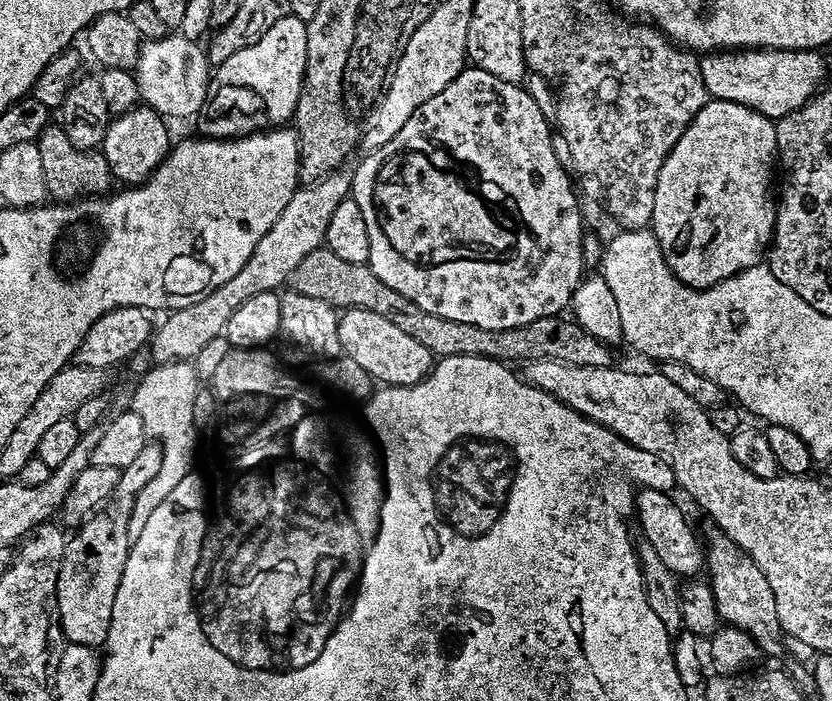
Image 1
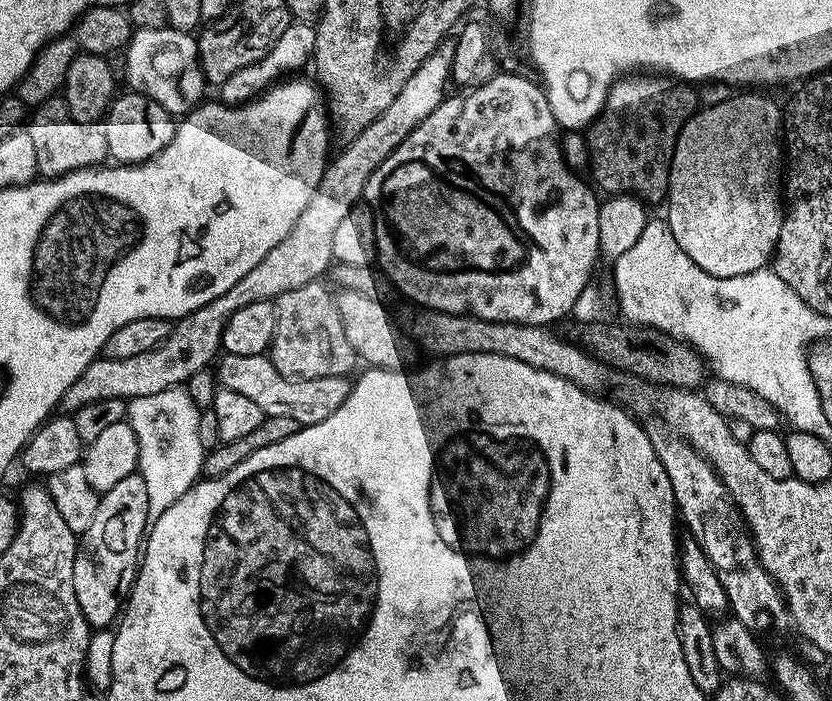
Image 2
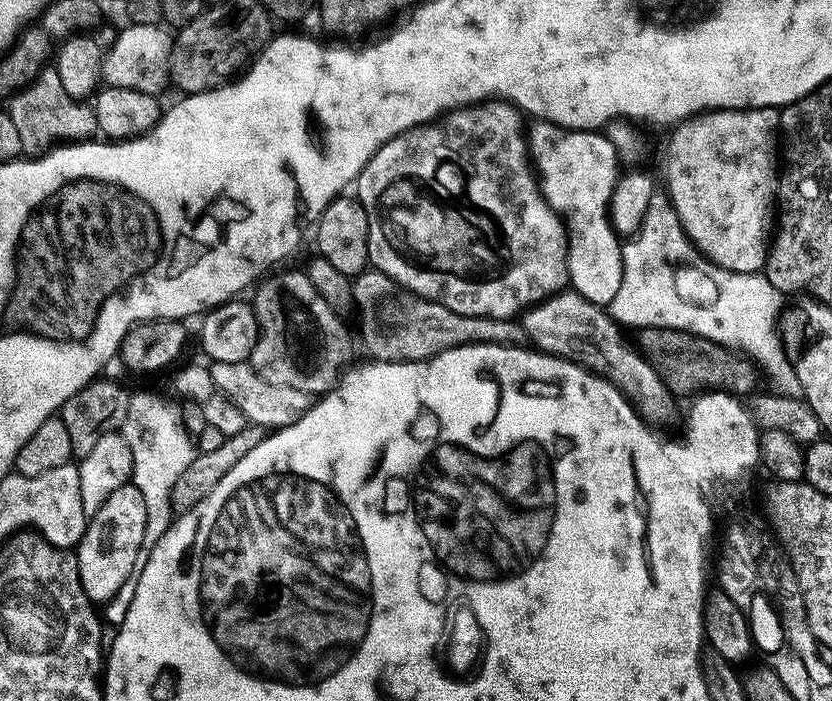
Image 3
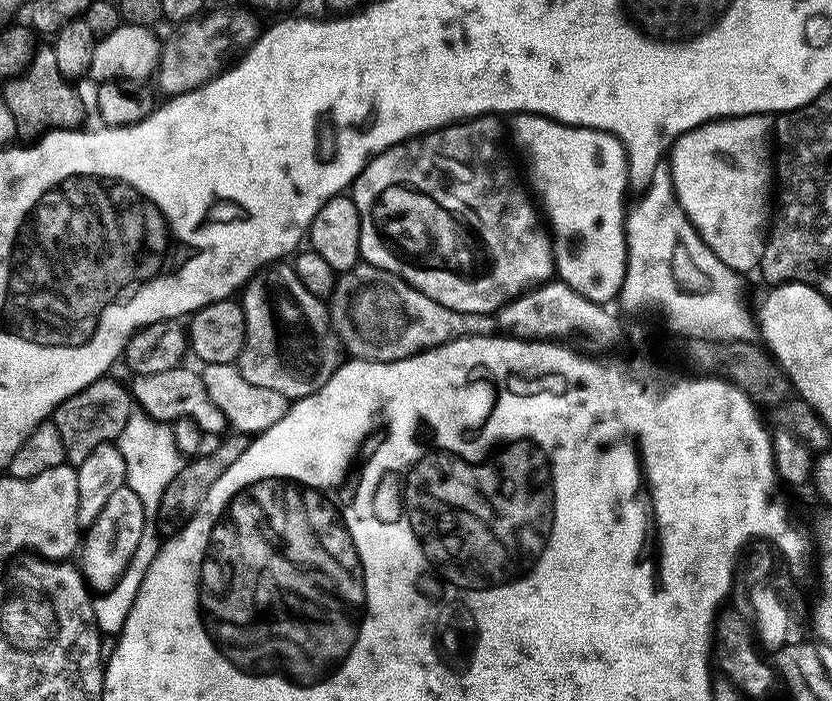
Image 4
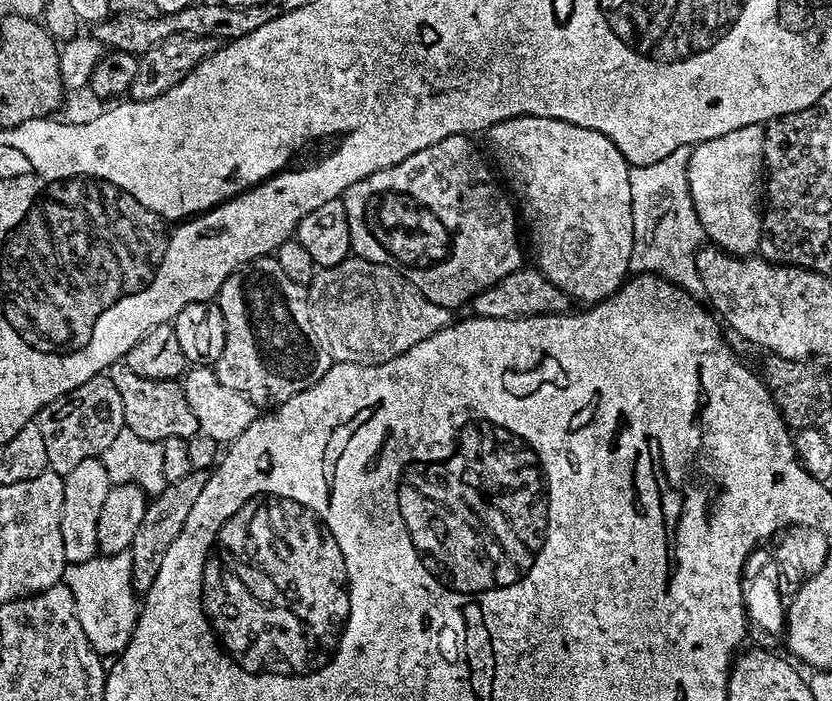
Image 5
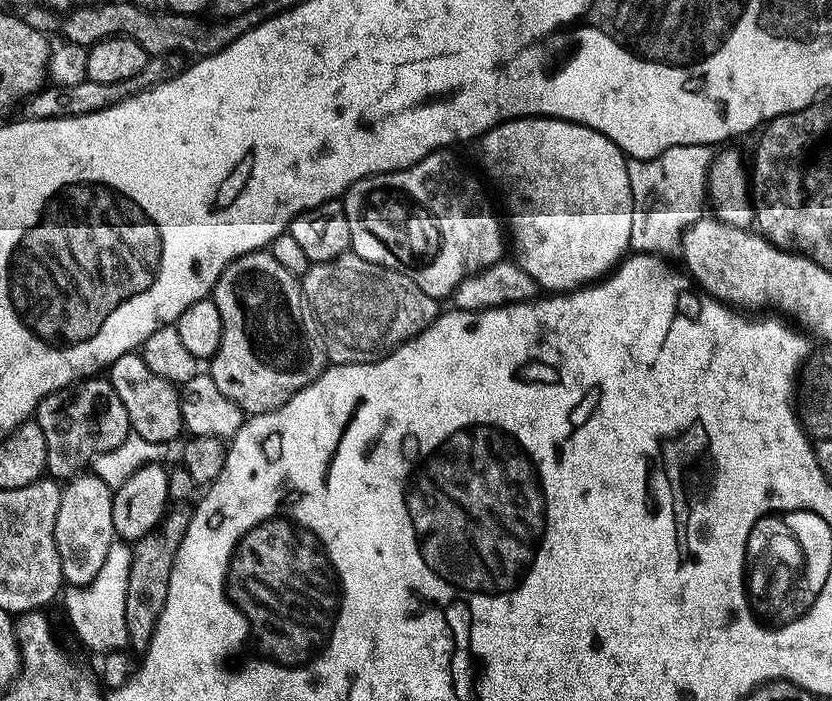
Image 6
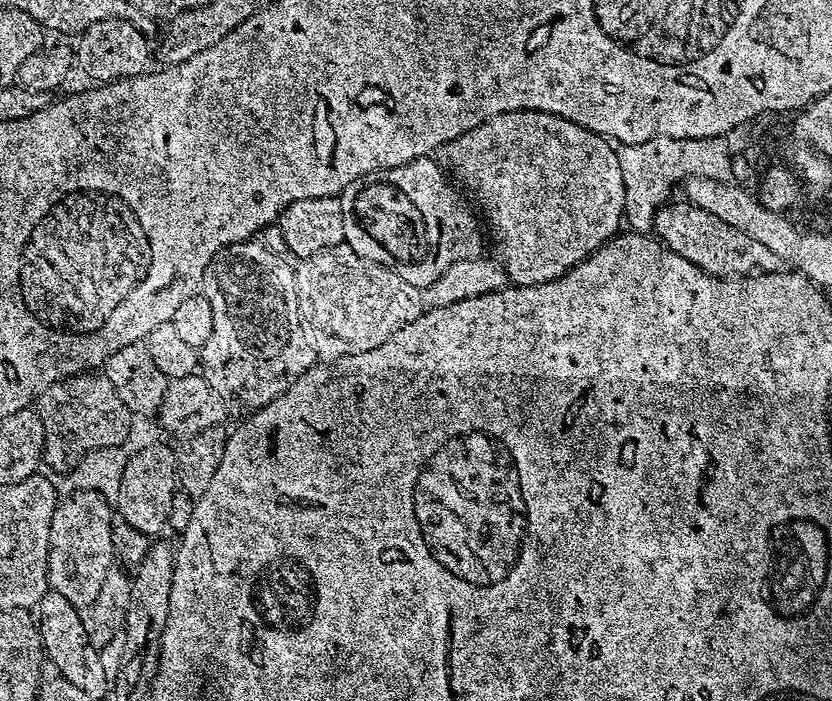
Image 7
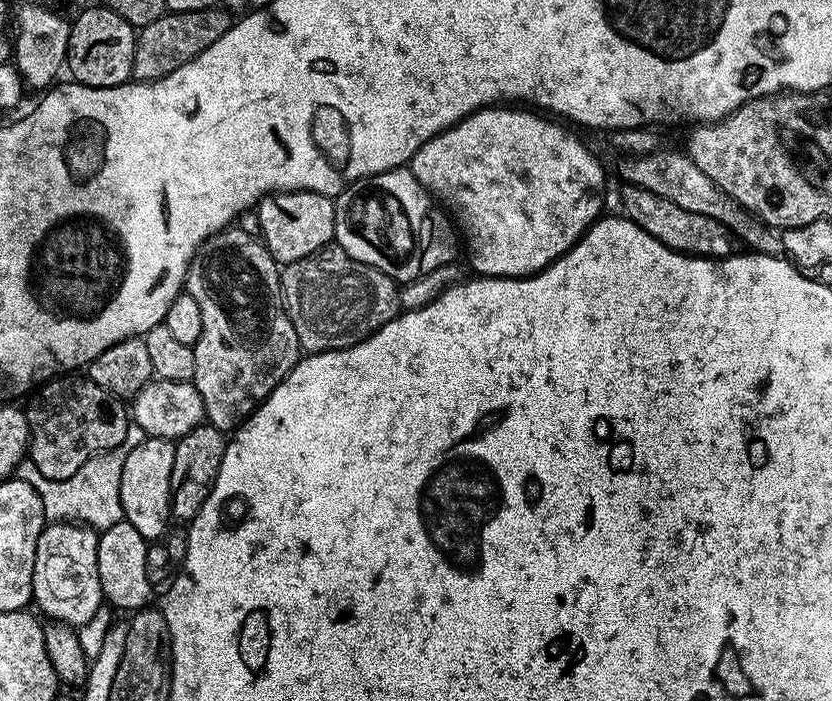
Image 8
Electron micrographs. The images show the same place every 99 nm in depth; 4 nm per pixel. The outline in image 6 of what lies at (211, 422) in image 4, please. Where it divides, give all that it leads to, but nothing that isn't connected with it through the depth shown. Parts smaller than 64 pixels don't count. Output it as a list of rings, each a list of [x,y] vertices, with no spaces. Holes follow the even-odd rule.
[[[139,351],[122,354],[122,358],[118,358],[107,369],[106,378],[114,386],[114,394],[122,398],[122,406],[126,406],[129,429],[135,435],[165,446],[171,445],[171,440],[181,439],[180,432],[183,433],[185,427],[177,385],[171,384],[166,378],[158,378],[158,374],[154,374],[154,370],[146,366]]]

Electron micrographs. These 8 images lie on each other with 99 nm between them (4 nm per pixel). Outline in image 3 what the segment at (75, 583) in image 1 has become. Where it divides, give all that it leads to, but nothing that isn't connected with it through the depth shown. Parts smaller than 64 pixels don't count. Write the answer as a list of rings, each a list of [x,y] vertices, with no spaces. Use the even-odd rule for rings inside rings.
[[[129,482],[118,486],[97,512],[91,513],[88,529],[84,537],[76,545],[74,551],[82,590],[86,590],[88,599],[93,605],[104,606],[115,598],[118,590],[131,577],[134,570],[134,560],[138,555],[139,546],[142,545],[142,534],[146,527],[146,501],[142,490]]]

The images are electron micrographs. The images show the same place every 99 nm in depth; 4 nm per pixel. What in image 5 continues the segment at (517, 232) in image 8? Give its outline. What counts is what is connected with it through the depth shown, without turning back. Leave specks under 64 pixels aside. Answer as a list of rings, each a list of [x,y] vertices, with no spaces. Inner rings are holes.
[[[515,116],[514,118],[510,118],[509,120],[503,120],[502,122],[498,122],[495,124],[494,127],[490,129],[490,137],[492,136],[492,148],[494,151],[496,151],[496,160],[495,163],[498,165],[500,163],[499,171],[502,173],[504,171],[503,179],[506,181],[508,179],[507,187],[511,189],[511,191],[514,193],[516,191],[515,199],[518,201],[520,199],[519,207],[522,209],[524,207],[524,212],[526,215],[528,215],[528,224],[530,227],[532,227],[532,236],[534,239],[536,239],[536,260],[535,263],[538,265],[539,271],[544,273],[544,276],[546,278],[550,278],[550,282],[554,282],[554,286],[558,286],[558,290],[562,290],[569,298],[571,298],[573,301],[576,300],[588,300],[584,302],[599,302],[602,300],[607,300],[608,297],[613,296],[615,292],[620,288],[621,284],[624,283],[626,277],[629,275],[630,272],[630,254],[632,253],[632,247],[634,246],[634,222],[632,221],[632,203],[630,202],[630,178],[628,177],[628,169],[630,167],[627,160],[624,159],[624,155],[620,153],[618,150],[618,146],[614,146],[614,142],[610,142],[610,138],[606,138],[602,134],[598,134],[594,130],[590,130],[589,128],[583,128],[582,126],[574,126],[570,122],[562,122],[561,120],[555,120],[554,118],[542,118],[541,116]]]

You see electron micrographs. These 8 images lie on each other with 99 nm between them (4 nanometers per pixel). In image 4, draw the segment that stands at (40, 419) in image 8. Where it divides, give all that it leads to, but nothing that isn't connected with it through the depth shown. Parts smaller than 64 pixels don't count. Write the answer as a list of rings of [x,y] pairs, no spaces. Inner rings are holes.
[[[101,378],[90,386],[78,390],[70,398],[66,398],[50,417],[64,447],[64,459],[73,466],[79,466],[98,450],[98,446],[119,441],[126,422],[134,414],[134,401],[129,389],[124,388],[116,380]]]

